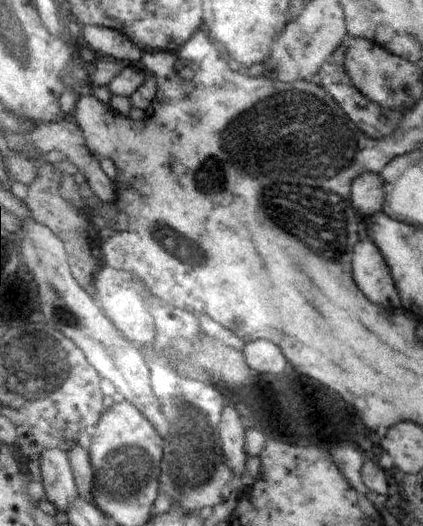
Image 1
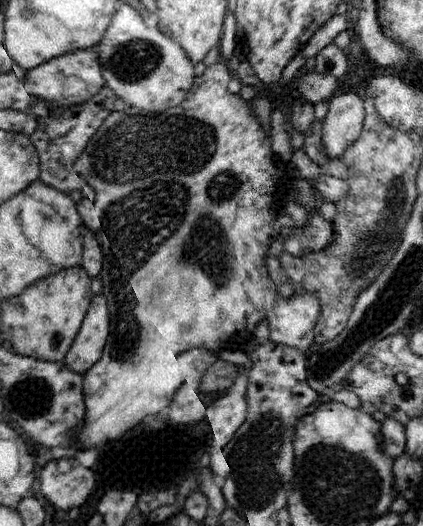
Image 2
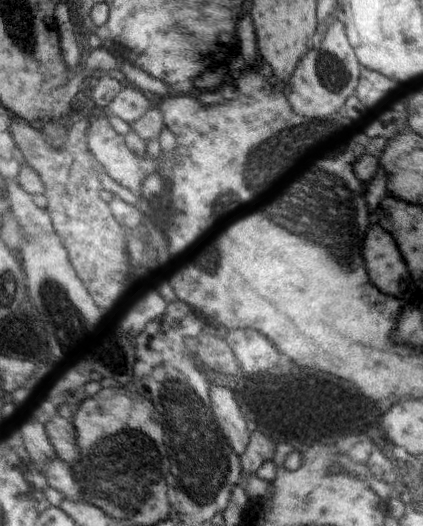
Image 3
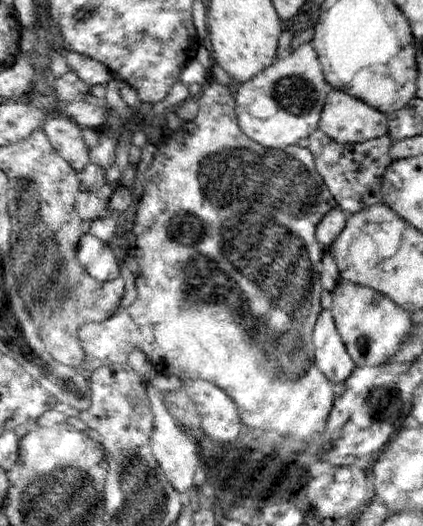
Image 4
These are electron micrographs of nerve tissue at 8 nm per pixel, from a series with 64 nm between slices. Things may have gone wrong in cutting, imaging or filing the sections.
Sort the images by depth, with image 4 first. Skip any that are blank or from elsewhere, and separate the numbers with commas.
4, 2, 3, 1

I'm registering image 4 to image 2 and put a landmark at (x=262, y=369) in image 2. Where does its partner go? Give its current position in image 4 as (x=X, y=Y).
(x=137, y=394)

